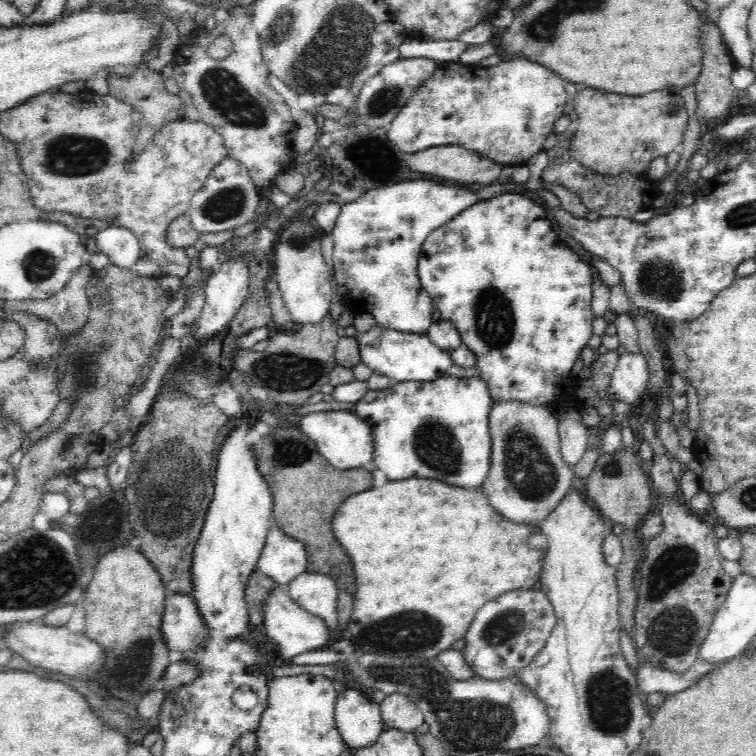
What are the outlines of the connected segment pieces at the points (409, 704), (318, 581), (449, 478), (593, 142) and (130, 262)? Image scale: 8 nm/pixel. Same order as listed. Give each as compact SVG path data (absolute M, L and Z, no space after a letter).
M402 692L386 695L380 704L380 711L387 729L415 733L414 730L425 722L423 712L417 707L417 703Z
M303 573L289 583L290 597L308 613L322 620L331 632L338 622L337 583L321 573Z
M446 373L433 381L420 383L418 381L396 382L394 381L384 390L369 390L356 404L351 404L348 412L356 413L368 423L373 435L373 460L372 463L376 469L382 470L388 474L390 480L404 480L404 478L426 478L444 480L447 486L466 486L466 488L480 487L489 474L489 458L491 449L491 440L489 435L489 406L491 405L491 394L486 381L478 380L478 377L454 377Z
M586 87L573 105L575 138L570 154L598 175L614 176L626 171L645 175L654 157L680 149L688 125L686 102L675 90L627 96Z
M109 226L94 234L98 250L103 252L110 263L118 268L133 271L138 275L136 268L142 257L139 240L135 234L120 226Z

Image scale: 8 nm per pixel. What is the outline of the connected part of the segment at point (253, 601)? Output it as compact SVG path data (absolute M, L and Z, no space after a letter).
M257 568L250 572L249 580L244 588L243 599L245 601L248 618L251 625L260 625L264 622L264 597L267 592L274 588L276 583L266 577Z

